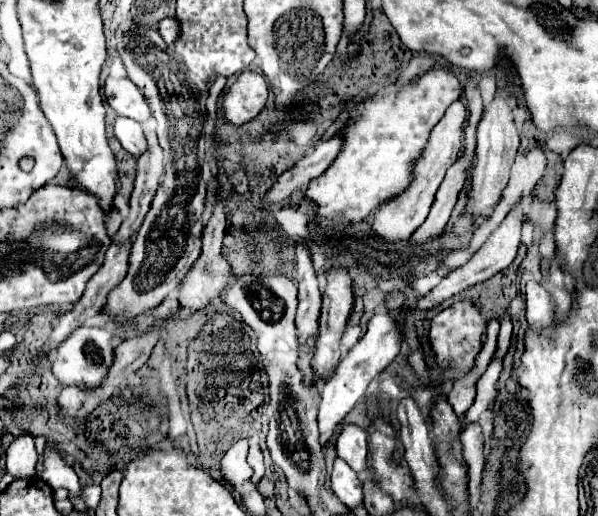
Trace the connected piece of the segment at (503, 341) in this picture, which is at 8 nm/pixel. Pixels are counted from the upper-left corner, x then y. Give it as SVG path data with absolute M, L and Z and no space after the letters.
M510 310L500 319L500 330L497 339L497 349L493 359L503 359L508 352L513 331L513 324L510 317Z

